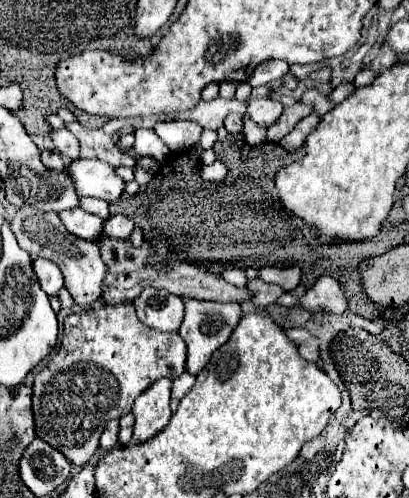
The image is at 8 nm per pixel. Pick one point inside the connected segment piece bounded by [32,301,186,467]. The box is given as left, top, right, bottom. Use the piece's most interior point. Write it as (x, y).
(108, 357)

